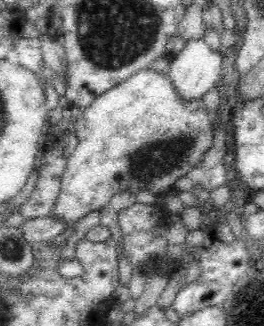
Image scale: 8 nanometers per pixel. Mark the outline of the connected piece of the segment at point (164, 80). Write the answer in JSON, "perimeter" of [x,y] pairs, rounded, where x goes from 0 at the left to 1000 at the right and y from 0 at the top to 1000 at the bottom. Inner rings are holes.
{"perimeter":[[[572,202],[379,288],[311,340],[311,359],[284,374],[292,445],[258,485],[227,546],[227,595],[189,650],[189,660],[235,672],[250,699],[284,693],[337,650],[405,635],[447,589],[489,583],[519,598],[534,583],[561,583],[602,601],[652,583],[667,552],[746,509],[807,439],[814,353],[780,334],[765,298],[689,313],[640,224],[595,221]]]}

